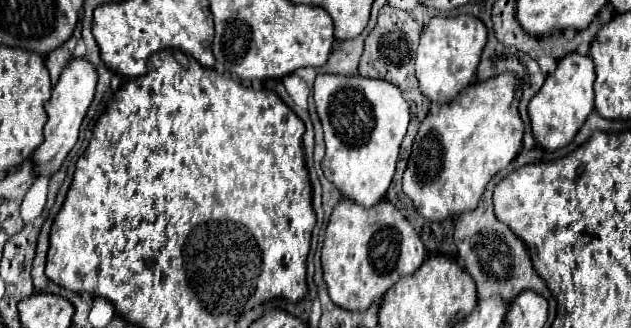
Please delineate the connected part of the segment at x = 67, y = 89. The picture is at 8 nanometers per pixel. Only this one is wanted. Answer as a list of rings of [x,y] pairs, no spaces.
[[[71,58],[67,62],[67,66],[63,68],[63,72],[59,76],[57,86],[51,92],[51,100],[45,104],[45,112],[47,112],[47,124],[43,130],[45,140],[33,154],[37,174],[51,176],[55,170],[59,170],[61,162],[65,160],[69,150],[75,146],[77,136],[79,136],[79,126],[81,126],[81,122],[87,114],[87,108],[93,100],[93,94],[95,94],[95,84],[97,84],[95,68],[91,68],[91,64],[87,64],[87,60]]]

